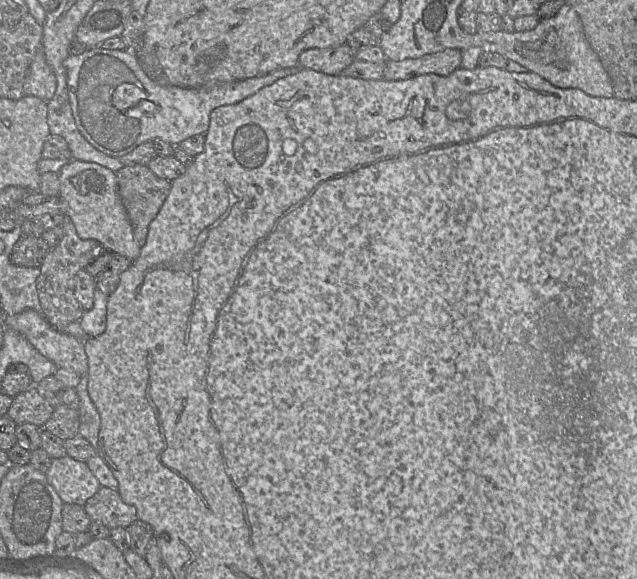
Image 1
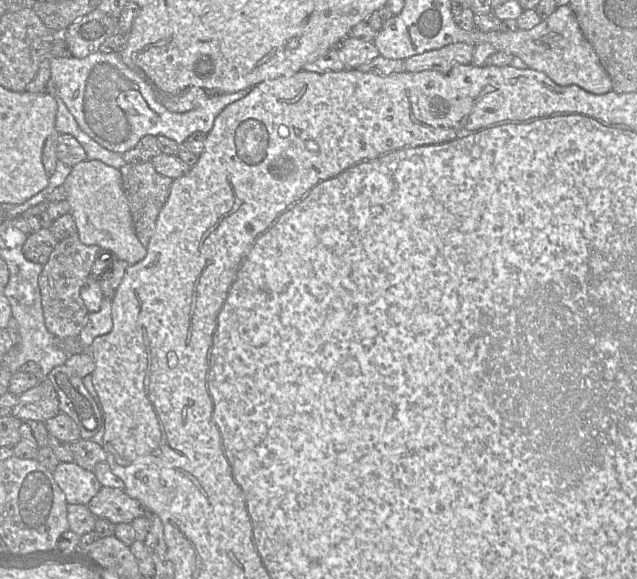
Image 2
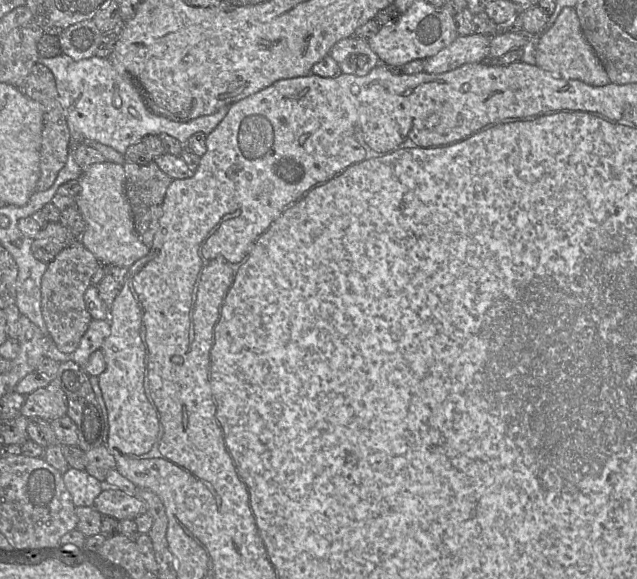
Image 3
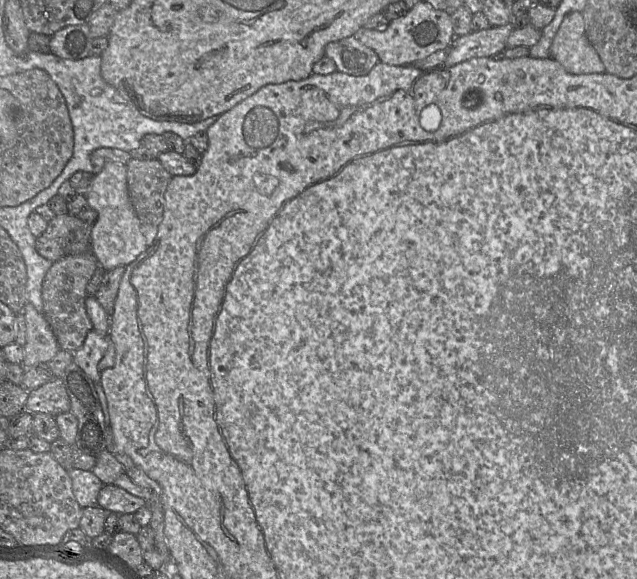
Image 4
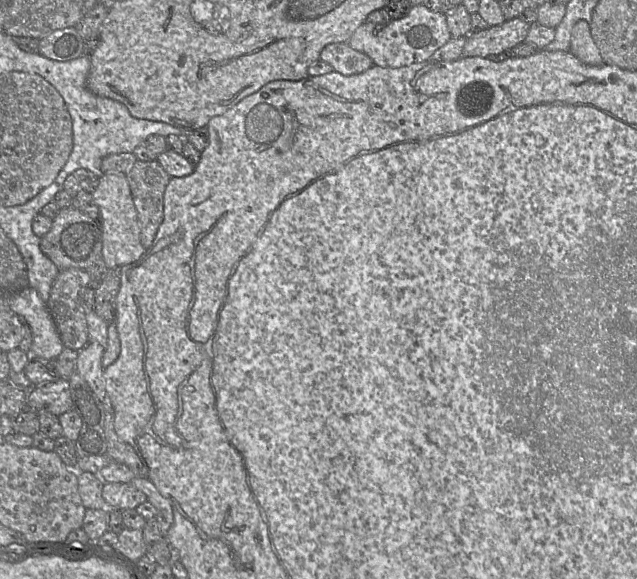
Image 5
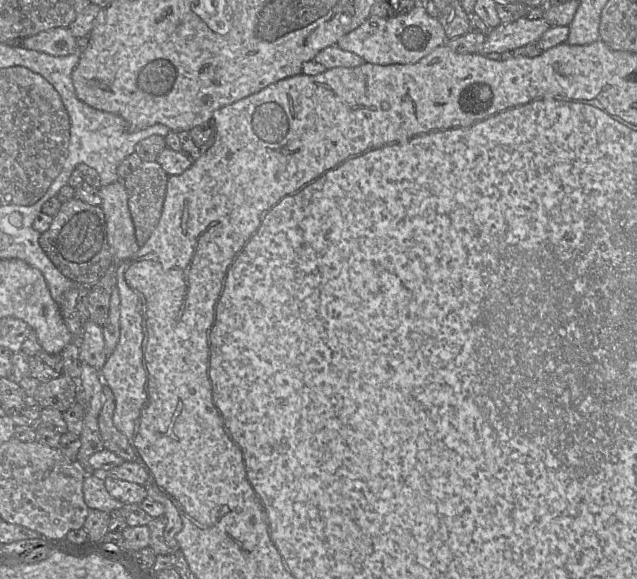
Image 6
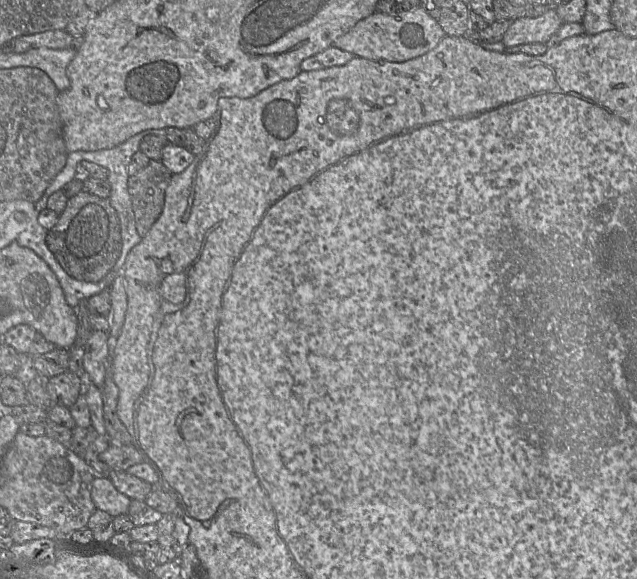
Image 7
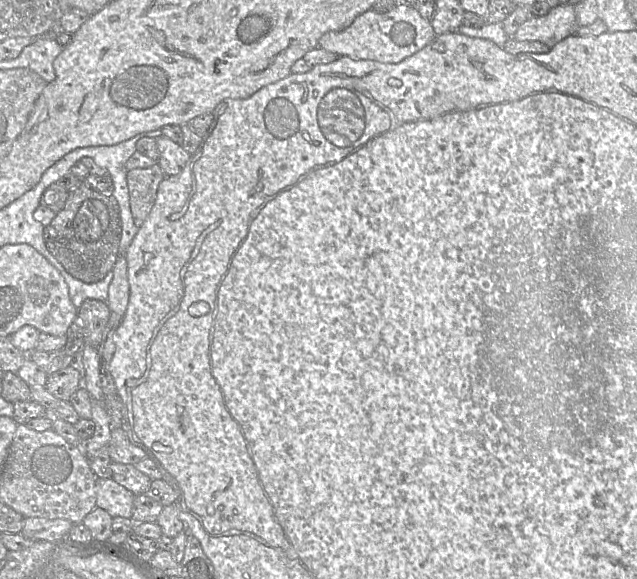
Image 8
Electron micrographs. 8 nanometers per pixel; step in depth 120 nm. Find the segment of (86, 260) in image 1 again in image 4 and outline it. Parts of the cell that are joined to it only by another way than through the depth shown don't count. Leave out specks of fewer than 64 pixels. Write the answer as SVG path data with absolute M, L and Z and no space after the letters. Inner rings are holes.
M92 252L70 255L54 262L42 284L43 315L49 323L60 349L75 353L80 349L93 324L87 314L87 284L99 268Z

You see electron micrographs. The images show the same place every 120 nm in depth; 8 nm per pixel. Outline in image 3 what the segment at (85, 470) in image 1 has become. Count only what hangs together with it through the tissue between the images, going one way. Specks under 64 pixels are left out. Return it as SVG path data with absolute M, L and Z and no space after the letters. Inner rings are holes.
M69 468L62 474L64 484L71 494L75 507L93 507L95 498L103 491L105 484L85 470Z

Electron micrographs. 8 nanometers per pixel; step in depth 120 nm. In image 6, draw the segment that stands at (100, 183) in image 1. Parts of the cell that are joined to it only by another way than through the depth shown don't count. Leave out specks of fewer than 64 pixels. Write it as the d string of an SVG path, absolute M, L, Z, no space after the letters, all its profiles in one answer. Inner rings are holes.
M123 180L99 188L101 208L105 215L106 232L113 263L120 264L139 250L135 228L128 208L128 196Z

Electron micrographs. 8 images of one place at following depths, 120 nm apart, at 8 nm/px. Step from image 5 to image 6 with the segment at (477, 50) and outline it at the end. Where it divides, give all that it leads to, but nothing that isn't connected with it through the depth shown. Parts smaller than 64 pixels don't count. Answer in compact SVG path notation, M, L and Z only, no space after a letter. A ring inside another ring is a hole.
M520 18L508 24L500 24L490 29L486 34L486 40L480 52L483 55L497 52L504 53L537 43L550 25L544 18L527 19Z

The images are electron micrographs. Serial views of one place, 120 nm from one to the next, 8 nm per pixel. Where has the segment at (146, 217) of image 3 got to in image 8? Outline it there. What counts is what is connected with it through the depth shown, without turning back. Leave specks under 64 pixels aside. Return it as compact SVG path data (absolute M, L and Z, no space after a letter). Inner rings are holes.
M158 163L149 168L136 168L128 171L127 185L130 209L137 227L149 215L157 195L159 184L166 177Z

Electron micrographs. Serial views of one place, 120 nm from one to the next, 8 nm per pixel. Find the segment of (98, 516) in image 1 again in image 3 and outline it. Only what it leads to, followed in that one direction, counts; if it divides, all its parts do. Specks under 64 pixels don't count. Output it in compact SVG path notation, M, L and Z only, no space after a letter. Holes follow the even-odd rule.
M105 486L95 498L93 508L102 516L111 516L121 521L135 519L147 513L146 503L137 495L129 495L118 487Z

